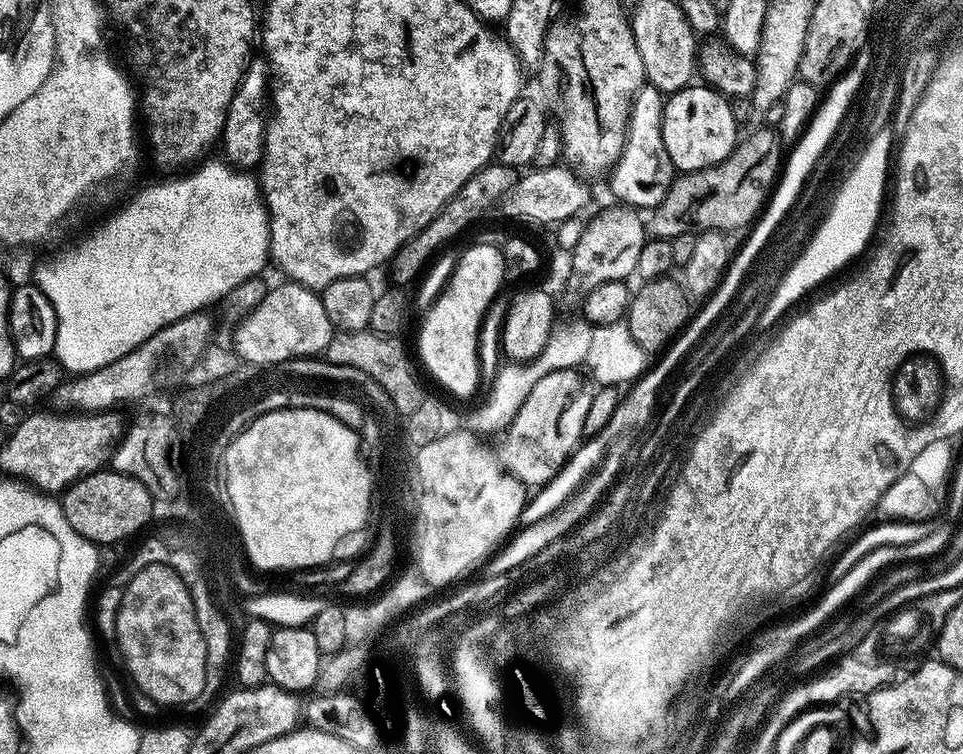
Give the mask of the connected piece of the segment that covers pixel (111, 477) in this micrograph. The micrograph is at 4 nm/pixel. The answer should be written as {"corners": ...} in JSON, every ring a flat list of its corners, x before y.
{"corners":[[115,470,91,472,75,484,69,484,62,496,62,507,66,524,74,526,79,536,97,546,116,544,135,532,143,533,154,516,154,505,146,486,133,476]]}

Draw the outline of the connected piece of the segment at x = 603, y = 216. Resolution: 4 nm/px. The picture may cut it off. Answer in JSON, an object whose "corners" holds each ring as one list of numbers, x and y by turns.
{"corners":[[615,206,616,208,604,208,584,229,576,240,576,245,571,245,572,268,566,275,566,281,572,288,580,288,581,293,594,290,594,286,602,286,602,282,614,282,615,280,627,281,638,266,638,254,642,254,642,246,646,239,646,220,639,211,627,206]]}

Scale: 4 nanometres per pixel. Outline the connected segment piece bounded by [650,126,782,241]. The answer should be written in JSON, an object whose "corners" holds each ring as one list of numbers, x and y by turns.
{"corners":[[775,127,756,128,741,139,722,162,697,172,677,175,666,198,650,212,650,232,661,240,673,240,688,233,718,231,732,234,735,228,747,229,760,216,781,174,782,137]]}

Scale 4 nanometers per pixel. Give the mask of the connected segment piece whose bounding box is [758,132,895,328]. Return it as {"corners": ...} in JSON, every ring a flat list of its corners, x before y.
{"corners":[[880,132,870,148,866,150,864,158,860,160,858,168,846,182,830,218,826,224,818,224,818,236,814,240,814,248,810,246,804,256,795,255,788,270,781,275,773,301,761,307,758,322,770,327,796,300,800,299,808,290,828,279,856,256,860,255,867,246,878,222,882,198,886,196,892,151,895,144,890,140,888,132]]}

